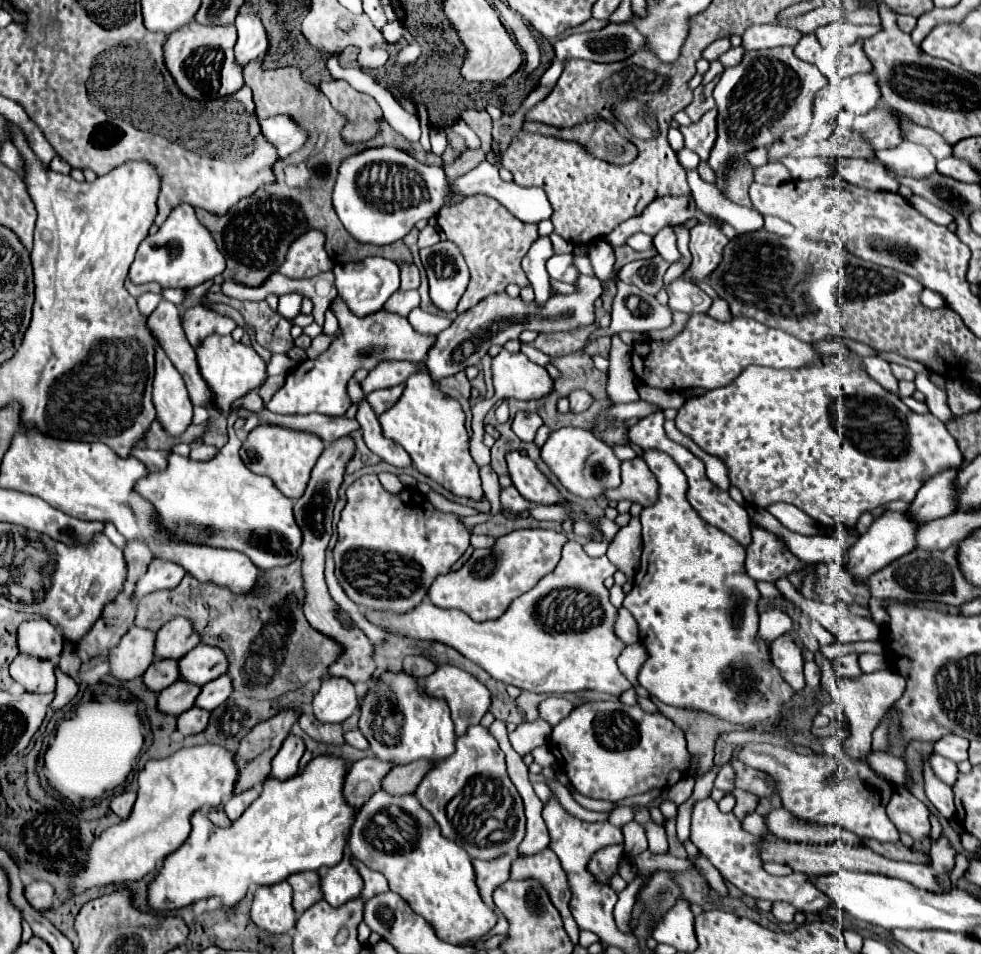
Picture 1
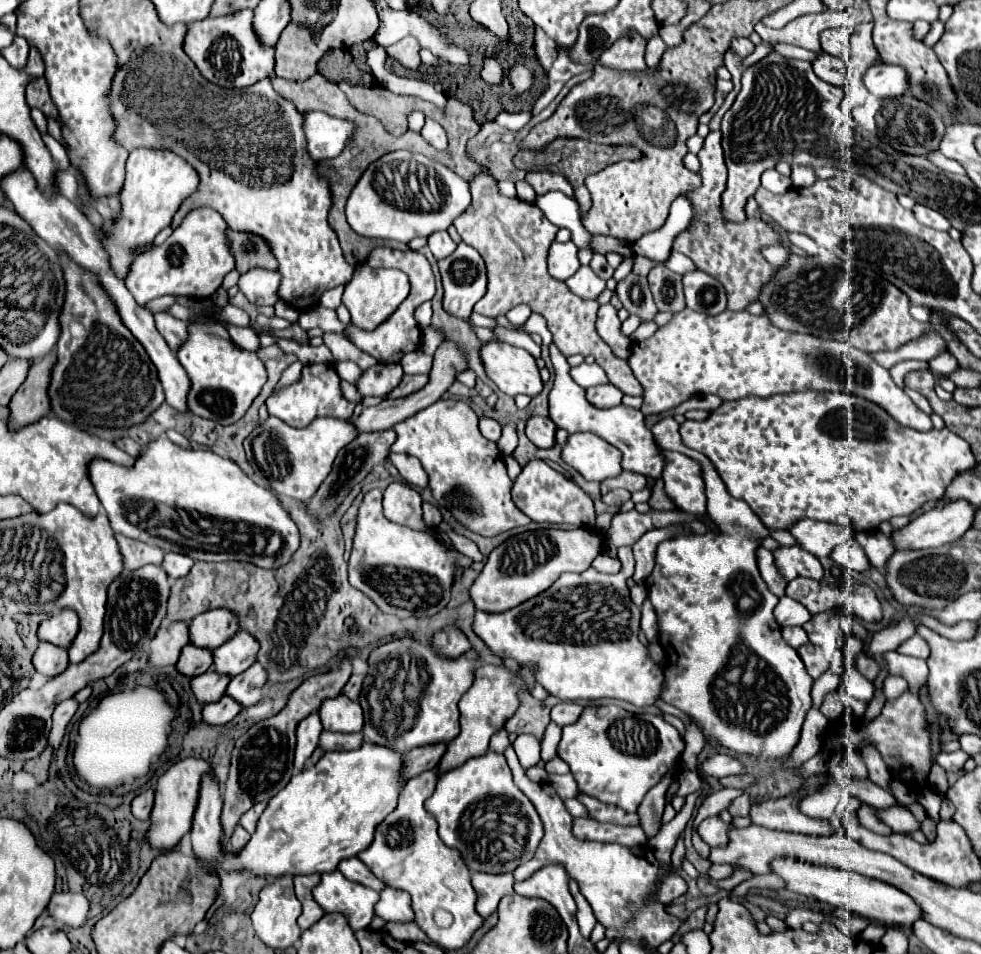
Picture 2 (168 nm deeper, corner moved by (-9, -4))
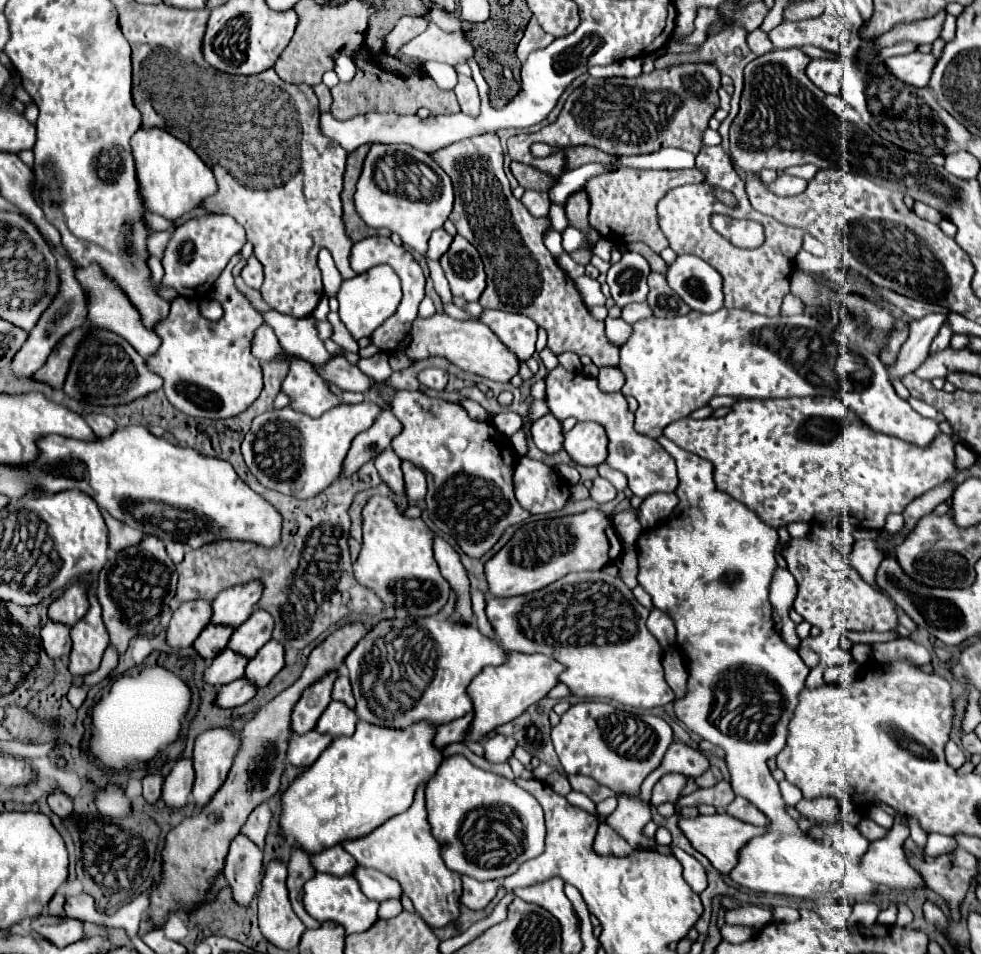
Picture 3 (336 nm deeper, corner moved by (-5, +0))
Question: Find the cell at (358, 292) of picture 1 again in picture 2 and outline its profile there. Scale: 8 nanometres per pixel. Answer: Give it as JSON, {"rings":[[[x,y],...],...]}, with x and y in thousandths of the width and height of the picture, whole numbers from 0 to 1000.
{"rings":[[[366,278],[362,282],[362,288],[352,299],[350,307],[350,320],[358,328],[358,339],[368,345],[382,345],[386,339],[390,339],[417,309],[417,292],[407,282],[380,282],[376,278]]]}

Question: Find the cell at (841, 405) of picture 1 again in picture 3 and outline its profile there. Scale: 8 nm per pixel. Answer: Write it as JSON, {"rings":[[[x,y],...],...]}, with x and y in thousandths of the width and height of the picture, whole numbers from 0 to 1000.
{"rings":[[[853,416],[759,418],[749,422],[739,437],[688,441],[678,450],[678,458],[694,471],[725,483],[729,487],[731,510],[759,527],[790,555],[808,546],[841,548],[851,542],[863,546],[867,552],[900,555],[906,538],[920,538],[931,523],[973,496],[973,464],[967,456],[959,454],[949,469],[939,471],[914,458],[892,454],[867,429],[855,422]]]}

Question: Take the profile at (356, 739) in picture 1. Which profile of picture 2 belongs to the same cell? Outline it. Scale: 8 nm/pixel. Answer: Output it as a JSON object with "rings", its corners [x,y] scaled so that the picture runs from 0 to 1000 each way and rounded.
{"rings":[[[329,766],[325,781],[331,787],[358,787],[366,785],[370,781],[372,773],[370,768],[339,768],[339,766]]]}

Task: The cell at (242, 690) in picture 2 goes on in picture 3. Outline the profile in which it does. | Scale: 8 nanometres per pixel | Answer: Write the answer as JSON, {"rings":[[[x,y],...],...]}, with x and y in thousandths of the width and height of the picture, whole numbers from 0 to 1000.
{"rings":[[[276,670],[272,676],[268,676],[264,680],[264,684],[254,693],[252,701],[250,701],[250,710],[258,716],[262,716],[264,720],[272,718],[286,701],[291,699],[291,682],[286,674],[280,674],[280,670]]]}

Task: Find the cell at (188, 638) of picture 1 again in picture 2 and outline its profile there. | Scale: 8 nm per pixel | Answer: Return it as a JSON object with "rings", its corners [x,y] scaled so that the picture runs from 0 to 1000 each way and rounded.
{"rings":[[[215,638],[211,643],[199,645],[193,651],[193,674],[199,678],[221,680],[227,672],[235,670],[244,661],[242,649],[231,638]]]}

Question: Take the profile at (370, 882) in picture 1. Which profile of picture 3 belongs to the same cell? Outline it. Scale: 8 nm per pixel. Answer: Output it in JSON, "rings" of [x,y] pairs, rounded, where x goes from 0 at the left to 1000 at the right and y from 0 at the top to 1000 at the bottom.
{"rings":[[[346,886],[346,888],[333,888],[333,892],[327,892],[325,896],[315,896],[321,913],[337,915],[337,917],[356,917],[362,911],[362,900]]]}

